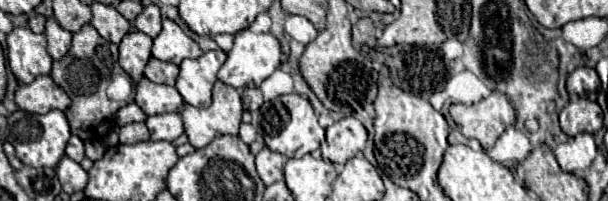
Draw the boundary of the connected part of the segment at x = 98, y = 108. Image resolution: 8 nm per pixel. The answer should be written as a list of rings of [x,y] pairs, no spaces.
[[[84,24],[78,32],[74,32],[68,54],[52,64],[52,80],[72,100],[72,104],[64,110],[70,132],[80,140],[102,140],[114,126],[114,114],[126,104],[112,102],[106,96],[106,86],[110,84],[114,74],[122,74],[122,68],[118,66],[118,46],[104,40],[92,24]]]

